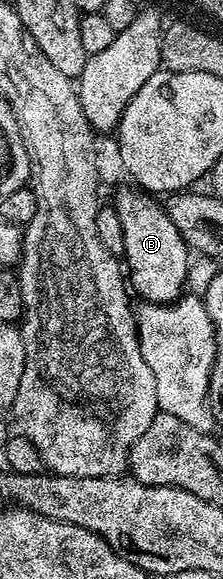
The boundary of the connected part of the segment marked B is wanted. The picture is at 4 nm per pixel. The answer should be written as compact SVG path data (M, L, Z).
M126 185L116 192L113 205L124 233L122 257L129 271L130 289L134 293L136 290L143 302L175 302L184 293L183 285L187 282L189 247L158 197L142 188Z

